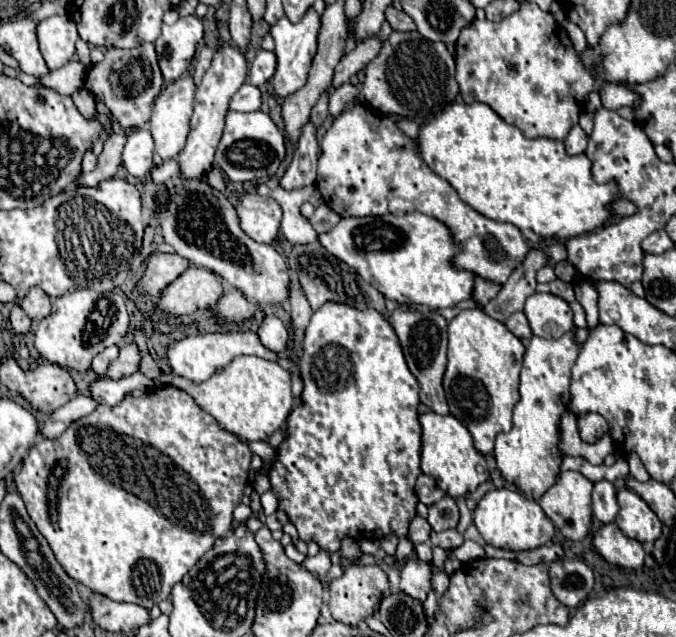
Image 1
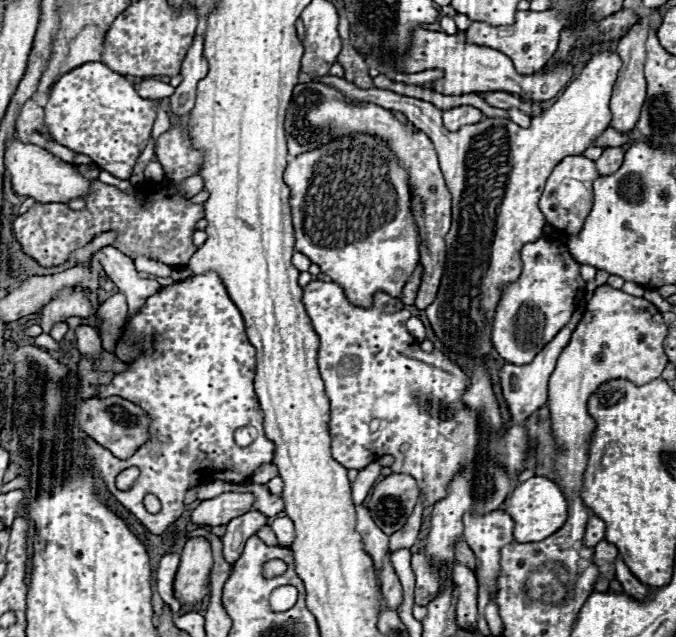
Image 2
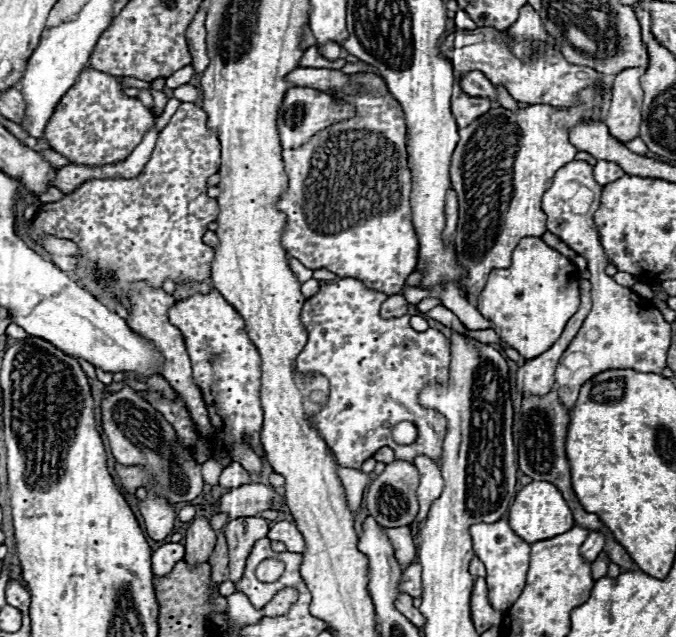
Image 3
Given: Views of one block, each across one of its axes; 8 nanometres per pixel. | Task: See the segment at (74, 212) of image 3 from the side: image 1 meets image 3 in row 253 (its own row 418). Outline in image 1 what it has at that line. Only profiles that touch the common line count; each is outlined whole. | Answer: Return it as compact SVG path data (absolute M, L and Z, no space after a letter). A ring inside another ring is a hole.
M160 386L160 388L146 392L140 398L128 396L118 406L98 406L92 414L74 422L60 438L36 442L30 448L28 458L24 460L24 466L22 466L20 474L16 474L14 480L16 480L18 494L22 496L26 508L28 508L30 518L34 520L40 534L48 540L56 560L64 566L64 570L74 580L88 586L94 594L102 594L116 602L140 604L146 610L150 610L152 606L156 606L158 602L162 602L164 598L170 596L174 584L178 584L184 578L184 574L188 574L188 570L212 548L216 538L224 538L230 532L232 512L240 504L244 486L248 482L250 460L252 460L252 452L248 450L248 446L236 434L222 430L216 424L216 420L194 402L194 398L190 394L186 394L184 390L178 390L174 386ZM50 474L52 474L52 498L48 496Z

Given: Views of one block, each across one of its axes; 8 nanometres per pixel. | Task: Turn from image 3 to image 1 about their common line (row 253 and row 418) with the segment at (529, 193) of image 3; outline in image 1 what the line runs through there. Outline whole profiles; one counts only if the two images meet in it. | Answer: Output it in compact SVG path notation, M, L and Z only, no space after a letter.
M480 308L462 310L448 324L448 366L444 390L450 414L462 422L482 456L494 454L494 438L512 428L512 410L520 400L518 384L526 346L498 320Z

